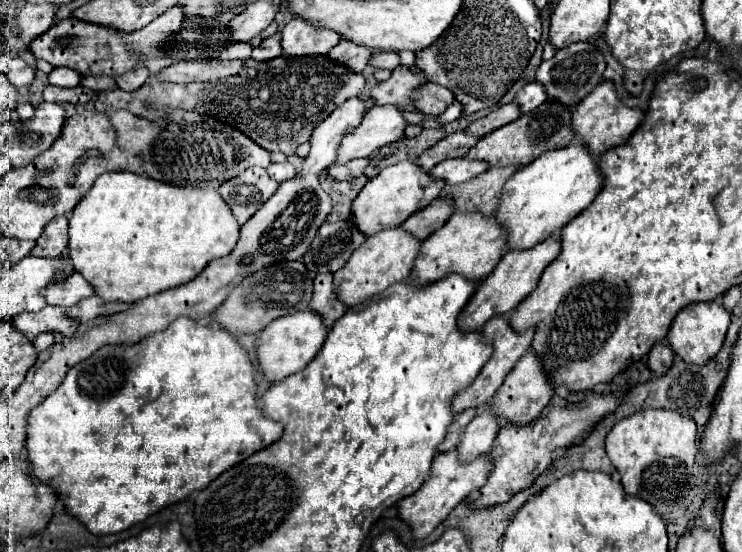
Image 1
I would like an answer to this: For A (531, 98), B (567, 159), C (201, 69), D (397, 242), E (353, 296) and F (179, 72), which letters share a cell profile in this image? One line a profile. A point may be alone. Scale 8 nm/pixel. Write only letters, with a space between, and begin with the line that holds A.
A
B
C F
D E

